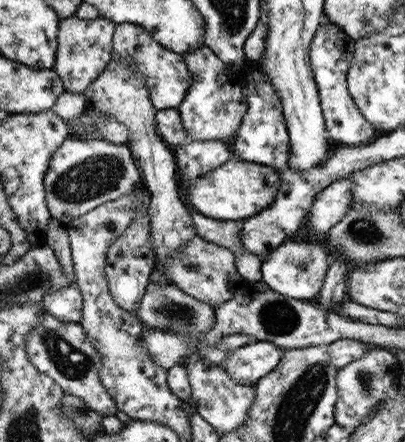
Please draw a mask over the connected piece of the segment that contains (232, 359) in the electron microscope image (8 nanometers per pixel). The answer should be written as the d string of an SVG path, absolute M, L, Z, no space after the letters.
M252 341L228 354L222 367L239 384L254 385L281 362L283 349L267 341Z

